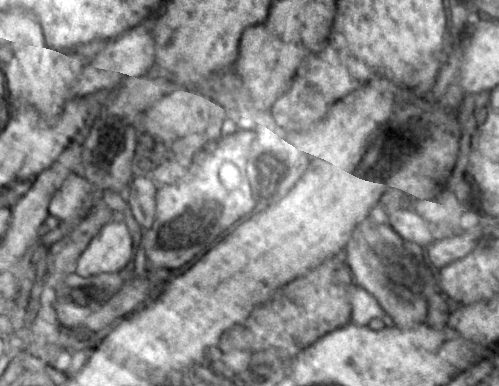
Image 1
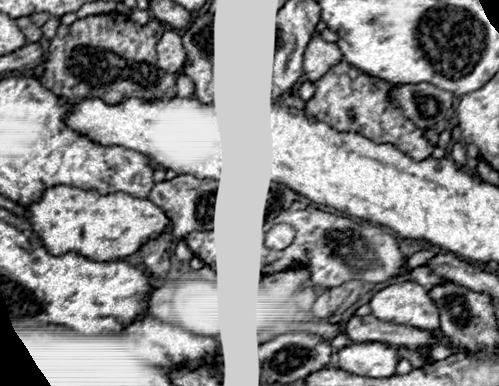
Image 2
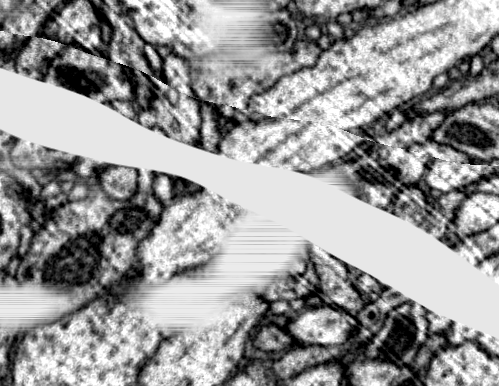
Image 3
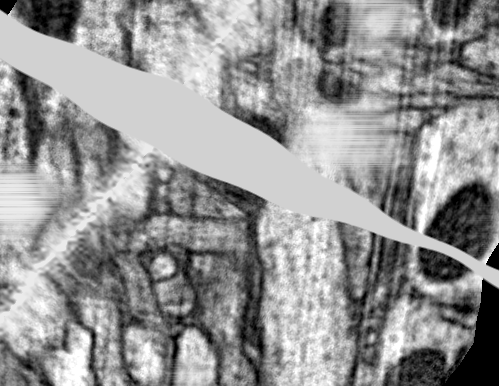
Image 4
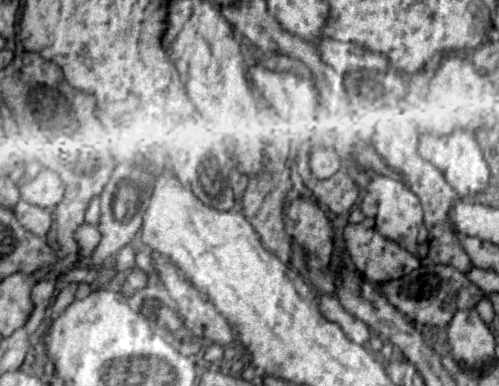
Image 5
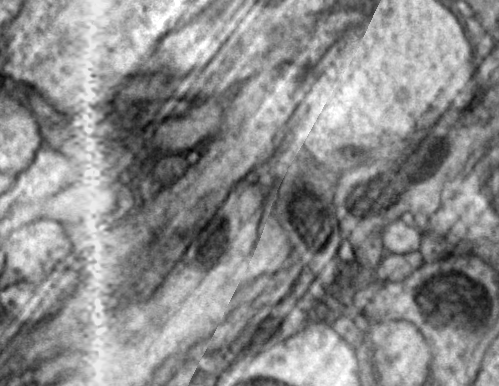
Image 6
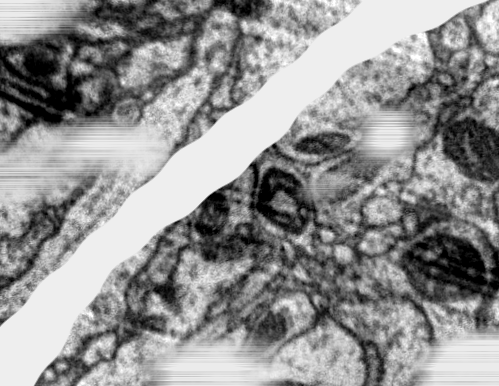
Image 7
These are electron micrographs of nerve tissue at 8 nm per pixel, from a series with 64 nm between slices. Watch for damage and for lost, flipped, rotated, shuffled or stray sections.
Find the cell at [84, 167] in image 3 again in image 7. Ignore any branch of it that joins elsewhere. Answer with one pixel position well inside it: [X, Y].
[376, 241]

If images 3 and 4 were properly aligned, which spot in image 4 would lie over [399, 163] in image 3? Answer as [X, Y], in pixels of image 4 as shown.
[224, 305]

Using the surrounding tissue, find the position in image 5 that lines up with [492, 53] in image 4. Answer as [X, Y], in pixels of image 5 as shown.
[4, 298]

